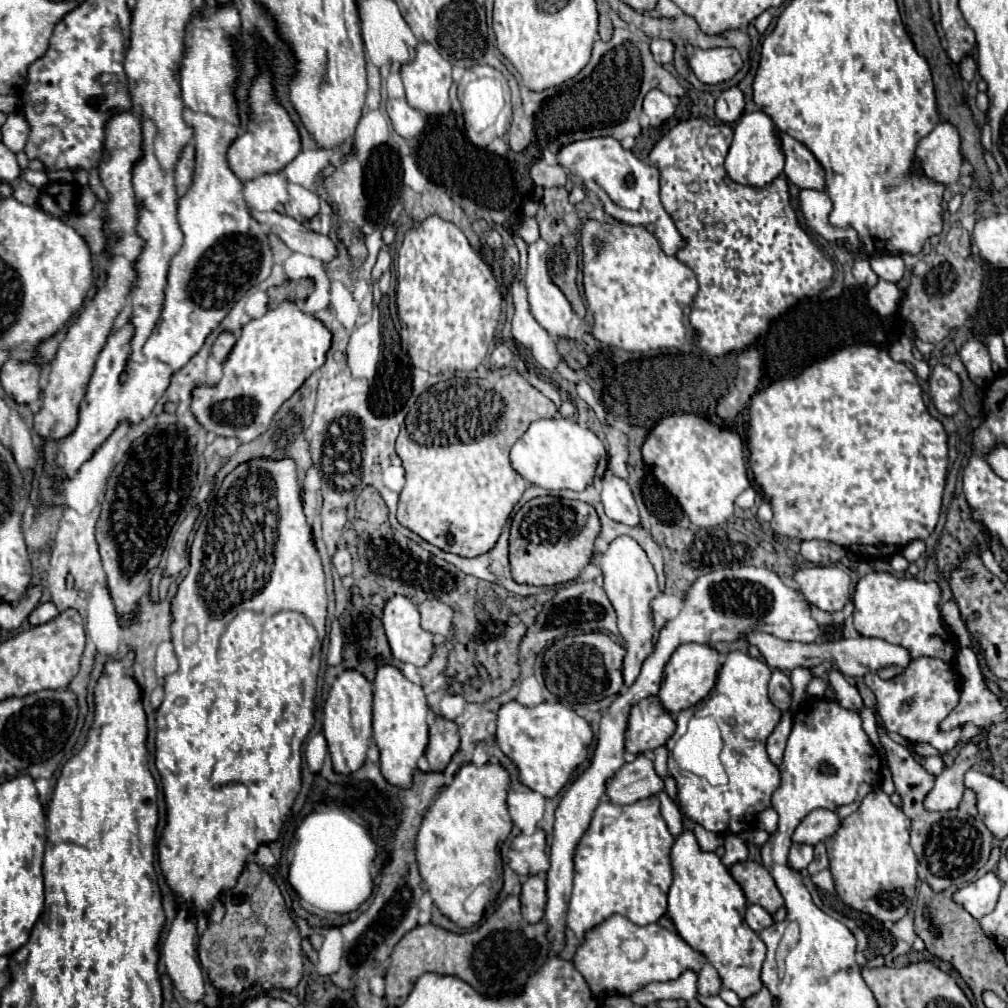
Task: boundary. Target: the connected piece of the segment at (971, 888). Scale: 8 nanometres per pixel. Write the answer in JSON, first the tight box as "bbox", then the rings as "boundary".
{"bbox":[954,872,1002,918],"boundary":[[[990,872],[978,878],[976,882],[968,884],[966,888],[958,890],[954,894],[954,900],[962,904],[974,918],[982,918],[994,910],[1000,888],[1002,888],[1000,880],[996,878],[994,872]]]}

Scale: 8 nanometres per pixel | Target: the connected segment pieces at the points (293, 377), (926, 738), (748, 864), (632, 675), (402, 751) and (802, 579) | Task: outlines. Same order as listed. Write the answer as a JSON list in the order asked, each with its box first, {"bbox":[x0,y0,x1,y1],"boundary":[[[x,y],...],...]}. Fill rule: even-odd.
[{"bbox":[192,302,332,442],"boundary":[[[282,302],[278,308],[268,310],[262,318],[250,320],[238,342],[234,344],[226,364],[224,376],[216,386],[196,388],[192,392],[192,412],[196,420],[208,430],[218,436],[236,436],[240,442],[250,442],[256,436],[268,430],[272,416],[280,410],[280,406],[292,398],[292,394],[304,384],[304,380],[314,374],[318,368],[324,366],[328,350],[332,346],[332,332],[312,314],[300,310],[296,302]]]},{"bbox":[864,658,960,752],"boundary":[[[916,658],[908,670],[894,680],[882,680],[876,674],[866,674],[864,682],[878,698],[878,712],[886,724],[886,730],[900,734],[912,744],[926,742],[940,752],[948,752],[956,746],[960,732],[940,732],[938,724],[956,708],[960,700],[960,676],[952,664],[940,658]]]},{"bbox":[730,860,784,914],"boundary":[[[744,860],[734,864],[730,868],[730,874],[740,884],[750,904],[762,906],[768,914],[774,914],[780,906],[784,906],[784,900],[776,888],[776,882],[772,880],[770,872],[762,864]]]},{"bbox":[592,536,660,684],"boundary":[[[618,536],[614,542],[610,542],[608,550],[604,554],[596,554],[592,562],[602,568],[604,590],[618,614],[618,630],[626,642],[624,682],[632,684],[638,678],[644,660],[654,652],[654,620],[650,602],[660,594],[656,572],[648,562],[646,552],[628,536]]]},{"bbox":[372,666,428,788],"boundary":[[[380,666],[374,680],[374,722],[372,736],[380,750],[382,776],[400,788],[412,788],[418,760],[428,748],[428,704],[422,686],[406,680],[394,666]]]},{"bbox":[794,566,850,614],"boundary":[[[838,566],[796,570],[794,582],[808,604],[830,614],[840,612],[850,598],[850,576]]]}]

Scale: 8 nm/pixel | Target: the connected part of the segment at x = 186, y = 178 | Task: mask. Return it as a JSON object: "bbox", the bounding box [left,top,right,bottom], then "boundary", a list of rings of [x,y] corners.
{"bbox":[174,142,194,196],"boundary":[[[190,142],[182,148],[178,164],[174,168],[174,180],[176,180],[180,196],[188,190],[188,186],[192,182],[192,172],[194,172],[194,144]]]}

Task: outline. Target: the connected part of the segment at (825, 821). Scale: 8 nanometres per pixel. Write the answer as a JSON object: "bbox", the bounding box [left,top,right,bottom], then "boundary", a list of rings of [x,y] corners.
{"bbox":[792,810,840,844],"boundary":[[[814,810],[810,812],[794,830],[792,842],[800,844],[818,844],[826,842],[836,834],[836,828],[840,828],[840,816],[832,810]]]}

